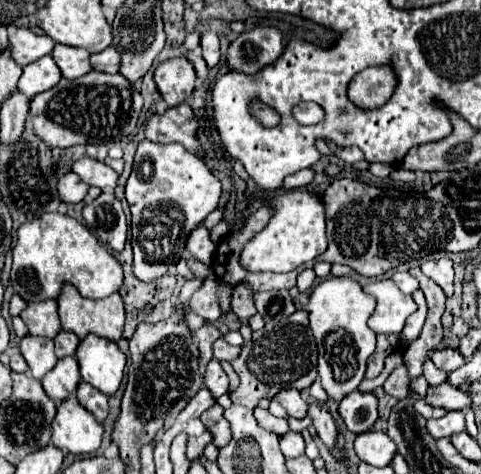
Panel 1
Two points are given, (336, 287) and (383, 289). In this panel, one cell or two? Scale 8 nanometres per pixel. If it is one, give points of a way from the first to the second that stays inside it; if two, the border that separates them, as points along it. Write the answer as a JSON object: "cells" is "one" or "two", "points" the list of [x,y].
{"cells":"two","points":[[363,287],[363,291],[366,294],[376,299],[375,309],[373,309],[373,314],[368,318],[367,323],[377,335]]}

